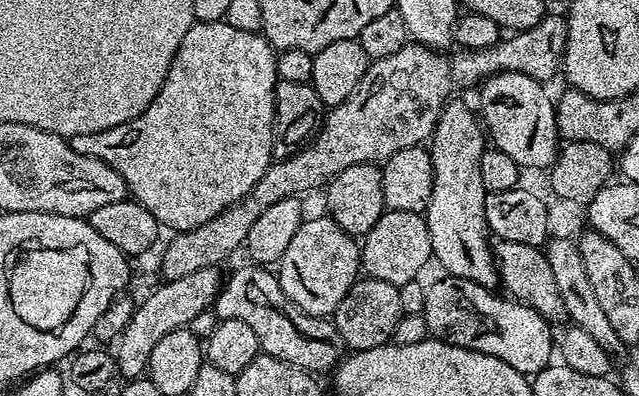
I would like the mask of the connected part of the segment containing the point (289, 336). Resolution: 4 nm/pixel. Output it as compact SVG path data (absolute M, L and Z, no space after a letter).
M256 263L246 264L242 269L235 270L230 277L228 274L224 278L211 306L218 318L222 321L240 319L247 323L247 327L251 327L251 331L255 331L259 338L261 352L267 355L281 357L287 363L297 365L314 375L336 370L347 346L332 320L307 315L307 311L295 307L295 303L291 303L291 299L287 299L282 291L276 272Z

